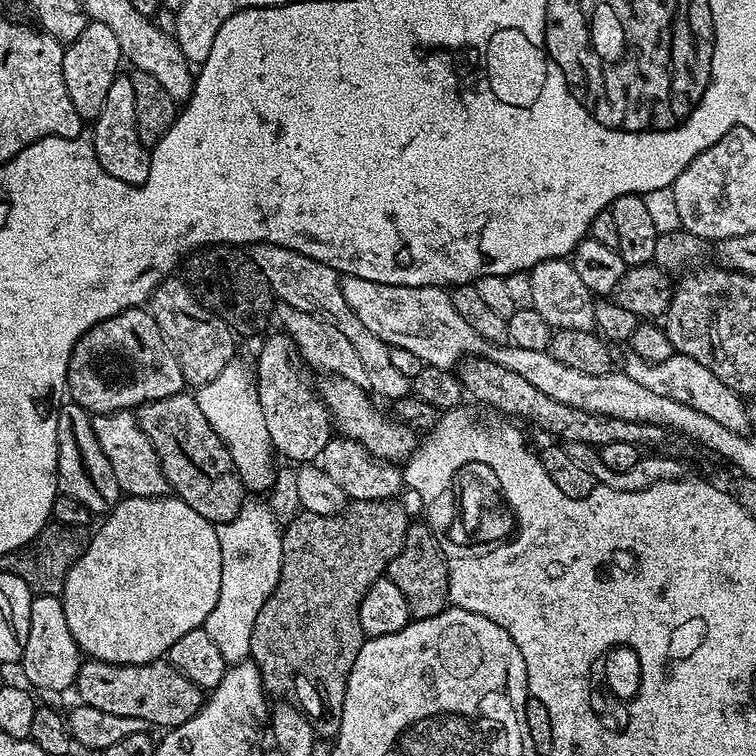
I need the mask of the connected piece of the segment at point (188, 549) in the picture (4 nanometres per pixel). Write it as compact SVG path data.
M175 495L166 496L129 496L121 499L103 517L104 525L89 539L88 549L74 562L70 574L66 574L66 582L62 599L66 610L66 623L70 626L70 634L74 634L74 642L85 657L94 660L105 660L111 664L149 664L151 660L167 657L168 651L182 638L182 634L190 634L190 630L201 627L207 621L210 610L214 610L214 602L218 602L218 590L222 590L222 546L218 546L217 525L212 524L198 510L190 510L186 502Z

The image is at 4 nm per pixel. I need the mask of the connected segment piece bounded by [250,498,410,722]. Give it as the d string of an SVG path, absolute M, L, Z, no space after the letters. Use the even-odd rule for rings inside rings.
M399 499L353 500L335 516L311 516L297 511L287 521L282 538L282 570L270 598L262 606L250 634L250 659L260 668L261 678L269 693L279 688L296 692L295 703L313 721L319 722L324 712L339 717L344 705L348 675L366 639L358 622L358 612L366 590L385 575L390 561L402 550L410 517Z

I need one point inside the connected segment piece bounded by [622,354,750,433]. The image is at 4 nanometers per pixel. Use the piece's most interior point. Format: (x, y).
(683, 378)

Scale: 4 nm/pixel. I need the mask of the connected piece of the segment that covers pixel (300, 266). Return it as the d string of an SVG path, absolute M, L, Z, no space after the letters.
M277 244L251 245L250 255L252 261L266 274L266 282L270 282L272 291L277 301L290 304L294 308L306 308L317 314L323 314L331 320L333 326L346 334L346 339L352 343L358 353L358 359L366 369L368 388L377 397L385 396L389 402L407 397L410 392L410 379L402 374L397 367L391 365L390 348L378 334L370 334L362 322L358 322L358 314L350 310L346 298L342 294L341 273L335 272L330 266L318 262L301 252L295 252L289 248L283 248Z

